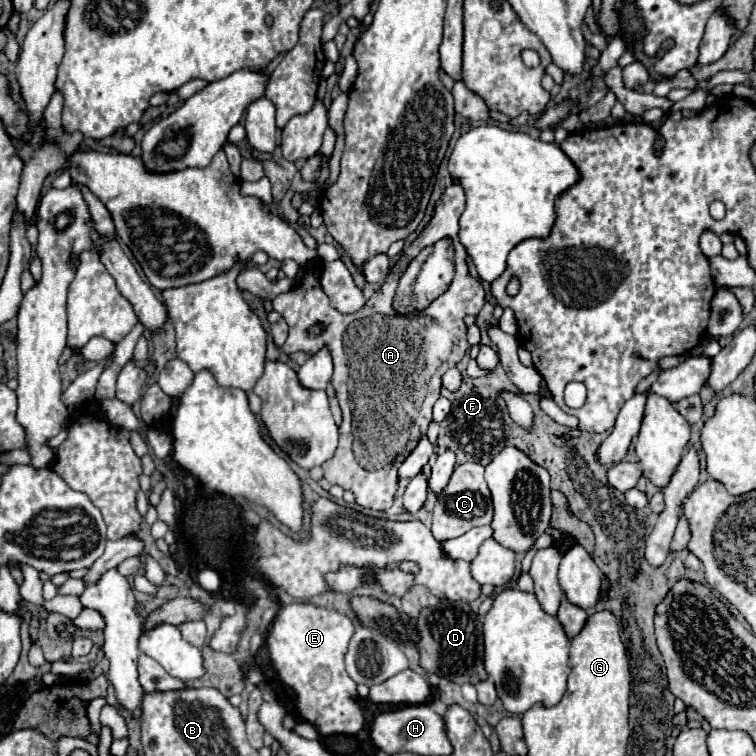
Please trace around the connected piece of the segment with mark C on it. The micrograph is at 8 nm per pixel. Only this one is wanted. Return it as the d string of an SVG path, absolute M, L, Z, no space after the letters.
M469 462L461 464L453 470L453 476L447 484L447 488L437 496L437 504L433 510L433 526L431 532L433 536L443 542L451 540L457 536L463 536L475 526L487 526L493 520L493 504L491 504L491 494L487 488L487 482L483 480L483 466Z

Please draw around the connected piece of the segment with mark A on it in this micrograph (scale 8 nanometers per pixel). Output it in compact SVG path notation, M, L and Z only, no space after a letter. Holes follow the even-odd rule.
M455 182L453 186L449 186L443 192L441 200L435 206L435 214L433 214L431 222L417 236L417 240L413 240L413 244L407 250L403 250L399 262L391 268L391 274L385 278L383 286L355 314L341 314L329 304L327 294L319 286L321 262L315 262L313 266L307 266L307 272L305 272L301 284L297 284L287 294L275 296L275 300L273 300L273 310L279 312L285 318L285 322L289 324L289 338L281 346L281 350L285 354L293 354L293 352L303 350L311 356L323 346L327 346L333 354L335 372L333 372L331 382L335 386L337 400L339 400L341 410L343 410L343 422L339 426L339 446L335 450L335 456L331 460L327 460L321 468L323 468L325 480L329 480L331 484L339 484L345 490L351 490L355 494L355 502L363 508L371 508L371 510L389 510L391 508L393 496L395 496L395 490L397 490L397 470L399 470L401 462L413 452L417 442L425 436L427 426L431 424L431 410L433 410L435 400L439 398L441 376L445 374L447 368L455 366L465 356L465 352L469 350L469 344L467 344L467 338L465 338L467 326L465 326L463 318L467 314L477 316L481 312L483 304L485 304L485 290L479 284L479 280L473 280L469 276L467 262L465 262L467 252L461 246L459 236L457 236L457 232L459 232L457 222L459 222L459 216L461 216L463 208L465 208L463 188ZM443 236L451 236L451 244L455 248L455 280L449 284L449 288L439 298L435 298L429 304L429 308L399 318L391 304L393 304L393 296L395 296L397 282L399 282L401 274L405 272L407 264L423 248L443 240ZM313 322L327 324L325 332L319 334L317 338L309 338L309 326Z

